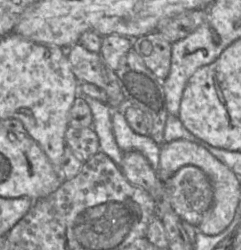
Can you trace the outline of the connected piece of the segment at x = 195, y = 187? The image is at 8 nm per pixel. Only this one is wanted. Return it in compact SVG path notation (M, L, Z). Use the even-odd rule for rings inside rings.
M192 165L180 168L164 182L168 201L184 222L197 227L213 202L213 187L205 173Z

